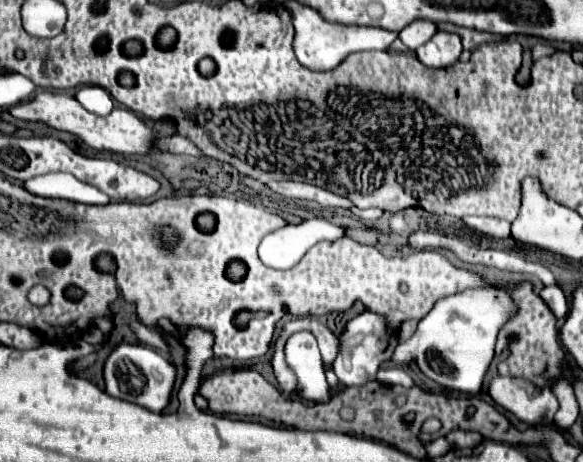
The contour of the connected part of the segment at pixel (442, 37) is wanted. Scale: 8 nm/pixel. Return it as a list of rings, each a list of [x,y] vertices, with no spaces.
[[[437,31],[416,50],[416,56],[427,67],[449,67],[459,59],[461,51],[461,37],[457,33]]]

